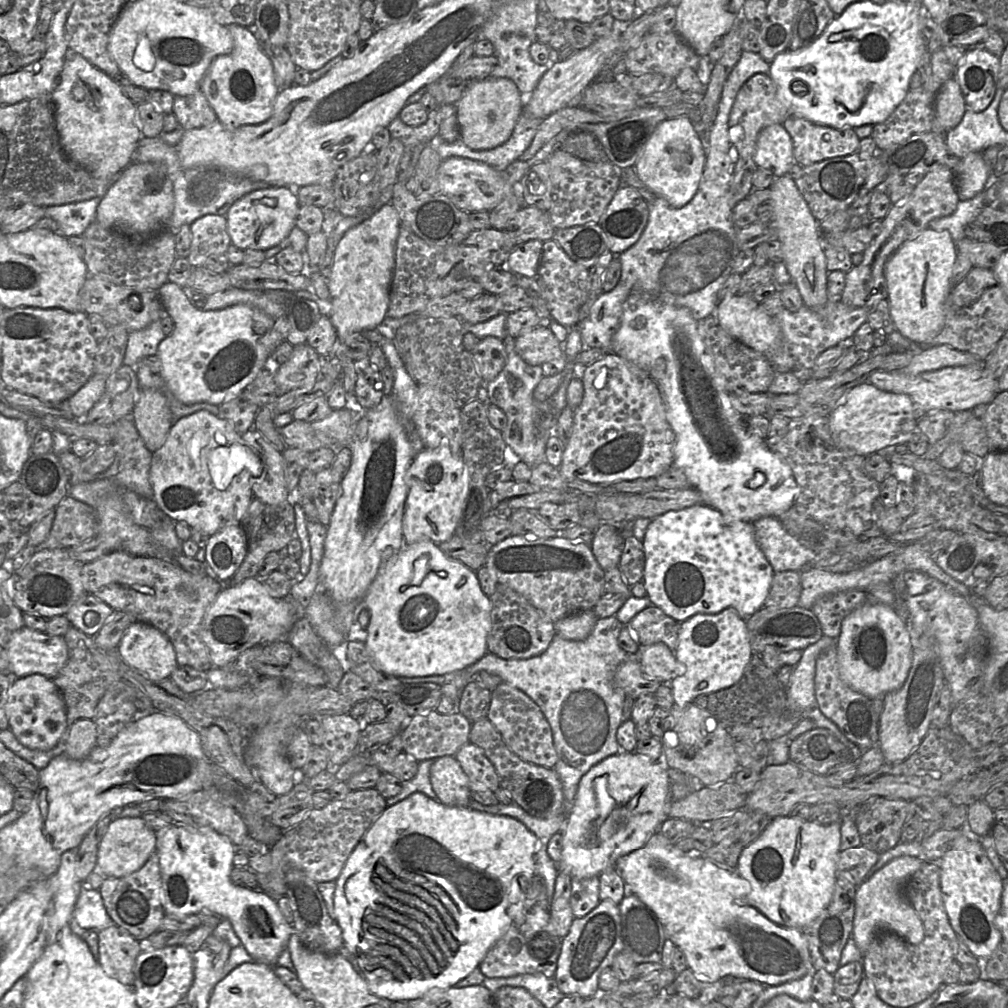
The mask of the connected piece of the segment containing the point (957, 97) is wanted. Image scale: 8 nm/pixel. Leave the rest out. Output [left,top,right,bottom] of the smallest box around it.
[934,77,967,135]

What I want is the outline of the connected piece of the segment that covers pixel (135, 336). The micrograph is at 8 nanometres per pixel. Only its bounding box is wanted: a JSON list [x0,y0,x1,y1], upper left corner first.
[123,320,166,368]

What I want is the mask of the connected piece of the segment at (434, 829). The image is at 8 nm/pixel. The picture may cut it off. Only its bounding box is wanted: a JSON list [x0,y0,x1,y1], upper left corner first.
[334,792,537,1002]

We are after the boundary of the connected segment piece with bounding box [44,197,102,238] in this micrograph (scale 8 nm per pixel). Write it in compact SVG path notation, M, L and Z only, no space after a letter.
M102 198L45 207L45 216L54 219L59 226L59 235L69 238L81 236L86 228L96 221L96 210Z

